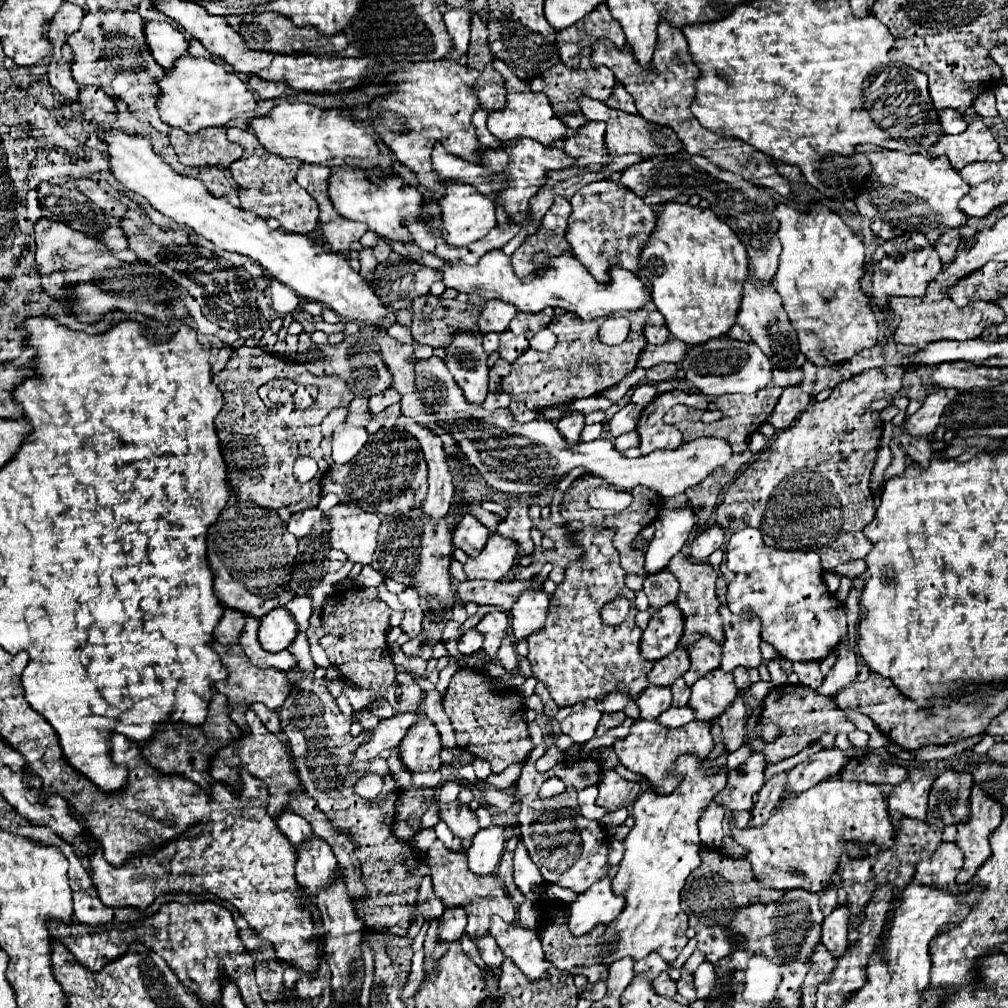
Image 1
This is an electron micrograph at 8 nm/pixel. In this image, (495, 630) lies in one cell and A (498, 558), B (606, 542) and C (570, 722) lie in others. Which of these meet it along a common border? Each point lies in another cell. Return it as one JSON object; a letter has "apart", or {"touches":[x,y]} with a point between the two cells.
{"A":"apart","B":"apart","C":"apart"}

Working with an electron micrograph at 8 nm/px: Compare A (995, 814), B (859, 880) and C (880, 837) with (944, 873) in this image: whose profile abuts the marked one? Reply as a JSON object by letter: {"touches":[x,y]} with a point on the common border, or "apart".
{"A":{"touches":[962,860]},"B":{"touches":[924,858]},"C":"apart"}

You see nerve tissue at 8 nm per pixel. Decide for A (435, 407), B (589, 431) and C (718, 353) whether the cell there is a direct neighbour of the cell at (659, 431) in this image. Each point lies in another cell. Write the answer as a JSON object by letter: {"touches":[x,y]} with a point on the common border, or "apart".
{"A":{"touches":[662,448]},"B":"apart","C":{"touches":[704,393]}}

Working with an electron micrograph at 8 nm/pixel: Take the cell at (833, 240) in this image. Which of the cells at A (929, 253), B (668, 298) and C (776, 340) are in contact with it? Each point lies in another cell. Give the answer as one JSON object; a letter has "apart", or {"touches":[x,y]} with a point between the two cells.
{"A":{"touches":[860,284]},"B":"apart","C":{"touches":[789,320]}}

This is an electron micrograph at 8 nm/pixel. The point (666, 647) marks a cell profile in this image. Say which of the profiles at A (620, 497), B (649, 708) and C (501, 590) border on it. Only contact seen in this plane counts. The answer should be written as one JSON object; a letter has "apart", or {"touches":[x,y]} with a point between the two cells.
{"A":"apart","B":"apart","C":"apart"}

